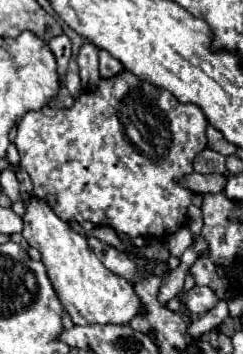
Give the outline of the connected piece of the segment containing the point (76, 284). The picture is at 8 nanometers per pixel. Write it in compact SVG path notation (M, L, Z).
M29 198L27 212L23 216L23 238L31 248L37 248L43 256L47 274L59 294L59 300L71 320L79 326L87 324L129 324L139 314L139 298L133 286L107 270L101 260L87 248L87 238L73 232L43 200Z

